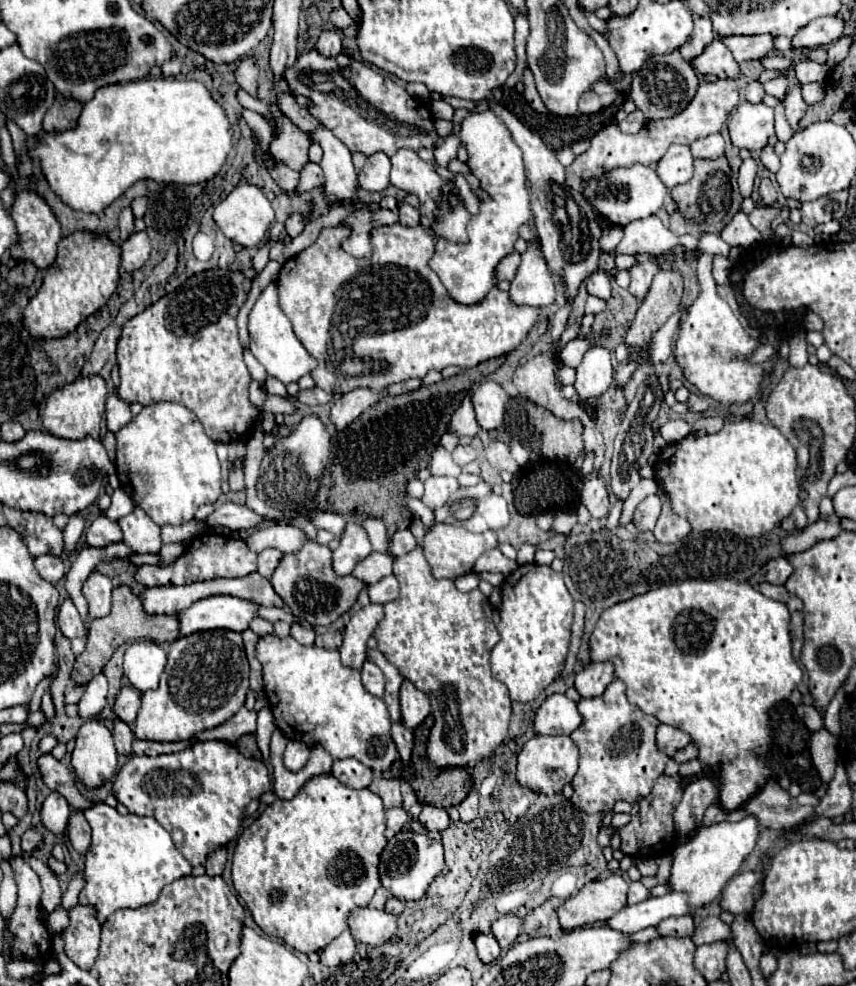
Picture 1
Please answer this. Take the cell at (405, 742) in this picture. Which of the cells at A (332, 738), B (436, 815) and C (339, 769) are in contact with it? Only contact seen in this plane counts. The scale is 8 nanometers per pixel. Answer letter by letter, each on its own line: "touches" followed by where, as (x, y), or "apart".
A: touches (393, 741)
B: apart
C: apart

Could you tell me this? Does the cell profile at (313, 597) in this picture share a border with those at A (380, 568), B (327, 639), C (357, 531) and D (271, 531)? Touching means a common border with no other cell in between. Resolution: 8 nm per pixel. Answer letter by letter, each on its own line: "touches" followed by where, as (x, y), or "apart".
A: touches (358, 579)
B: touches (323, 627)
C: touches (333, 567)
D: touches (298, 550)

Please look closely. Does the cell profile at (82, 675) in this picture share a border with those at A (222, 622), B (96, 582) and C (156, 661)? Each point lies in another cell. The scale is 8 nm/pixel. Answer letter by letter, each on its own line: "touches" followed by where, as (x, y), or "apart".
A: touches (178, 625)
B: touches (110, 608)
C: touches (147, 639)

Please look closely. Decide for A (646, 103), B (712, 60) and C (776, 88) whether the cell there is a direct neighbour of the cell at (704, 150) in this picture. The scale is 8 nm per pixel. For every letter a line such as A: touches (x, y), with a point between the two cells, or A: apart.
A: apart
B: apart
C: apart

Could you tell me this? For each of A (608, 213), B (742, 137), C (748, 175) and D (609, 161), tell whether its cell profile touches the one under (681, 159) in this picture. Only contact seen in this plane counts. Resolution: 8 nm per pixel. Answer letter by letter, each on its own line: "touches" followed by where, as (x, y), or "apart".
A: touches (661, 181)
B: apart
C: apart
D: touches (668, 148)

